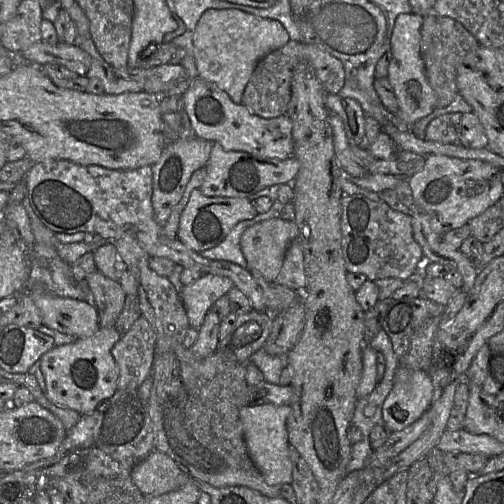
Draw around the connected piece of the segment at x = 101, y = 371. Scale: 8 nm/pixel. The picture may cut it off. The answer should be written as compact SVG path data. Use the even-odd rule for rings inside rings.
M99 327L90 337L54 346L40 359L40 369L45 380L45 396L56 406L89 414L117 390L118 367L111 354L121 334L116 327Z

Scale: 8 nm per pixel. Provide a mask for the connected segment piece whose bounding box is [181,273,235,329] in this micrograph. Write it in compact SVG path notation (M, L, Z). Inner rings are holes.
M202 274L189 285L183 285L181 298L191 327L200 328L213 303L232 289L234 283L225 276Z

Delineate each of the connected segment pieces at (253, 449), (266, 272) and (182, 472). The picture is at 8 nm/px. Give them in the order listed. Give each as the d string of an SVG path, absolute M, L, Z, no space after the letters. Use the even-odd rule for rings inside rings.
M287 404L243 406L239 412L248 454L264 481L270 486L292 482L292 463L288 452L287 432L287 419L290 413L291 406Z
M272 218L248 227L240 239L240 249L246 259L247 269L257 271L267 281L274 282L289 244L297 238L298 227L294 221Z
M157 449L135 465L130 476L144 496L171 492L191 479L184 467Z

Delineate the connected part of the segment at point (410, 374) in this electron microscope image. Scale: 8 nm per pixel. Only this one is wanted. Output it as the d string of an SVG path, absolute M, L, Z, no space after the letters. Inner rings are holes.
M399 365L392 390L383 404L383 425L391 432L398 432L414 423L430 408L433 391L427 371Z

